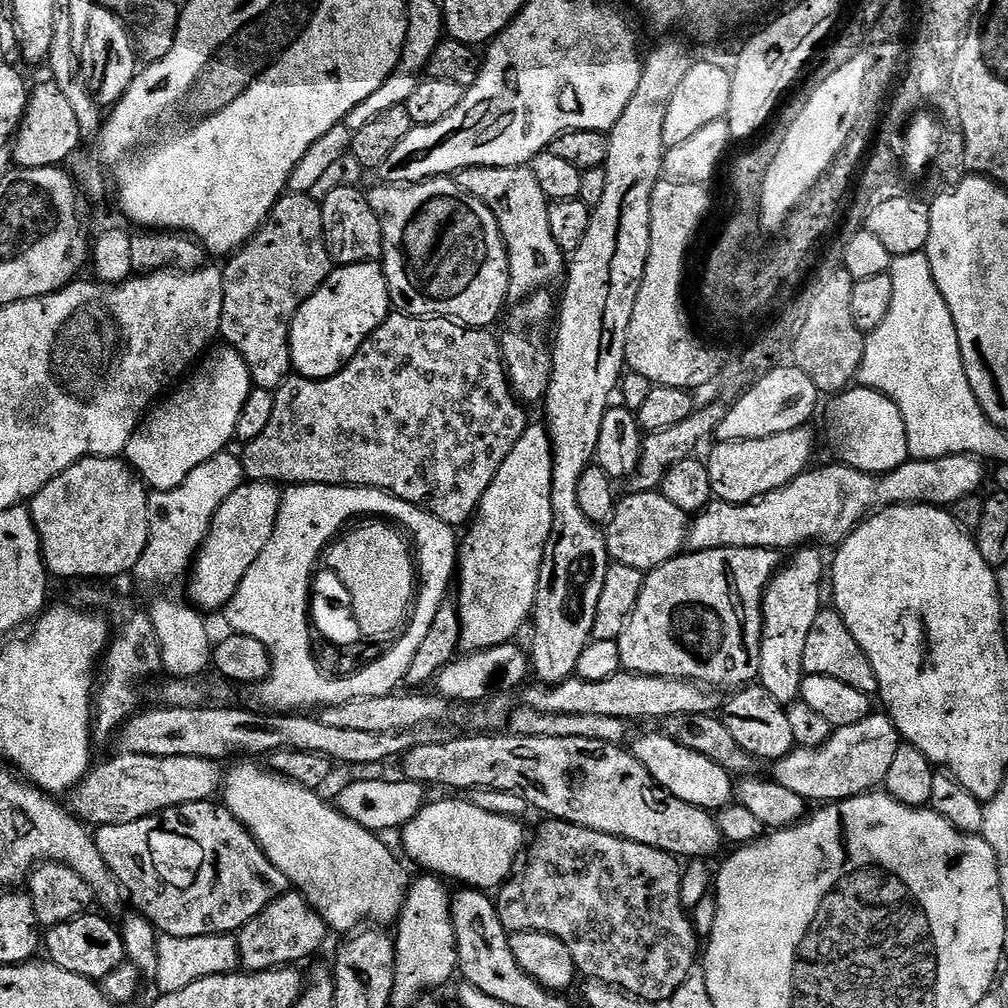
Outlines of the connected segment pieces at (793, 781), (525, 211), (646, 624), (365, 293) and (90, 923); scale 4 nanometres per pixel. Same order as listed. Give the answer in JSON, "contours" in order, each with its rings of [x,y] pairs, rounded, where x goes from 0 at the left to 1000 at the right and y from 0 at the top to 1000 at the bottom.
{"contours":[[[[863,708],[846,718],[829,722],[819,736],[811,742],[787,741],[774,754],[765,755],[765,773],[780,780],[799,796],[811,794],[816,800],[831,794],[842,794],[860,786],[870,785],[886,759],[895,731],[880,708]]],[[[527,166],[515,167],[460,167],[451,172],[452,183],[470,196],[474,196],[490,212],[504,250],[505,295],[528,294],[535,286],[544,286],[562,270],[562,251],[550,240],[546,228],[546,199],[534,181]]],[[[764,544],[687,546],[642,568],[637,589],[611,636],[616,664],[686,675],[710,685],[745,680],[753,669],[758,587],[775,563],[774,552]]],[[[376,261],[330,265],[323,280],[294,309],[286,332],[293,372],[322,377],[341,366],[368,329],[387,313],[385,281]]],[[[90,908],[74,909],[72,913],[47,922],[42,929],[42,940],[48,943],[47,951],[62,958],[62,962],[69,962],[69,966],[77,966],[86,972],[102,974],[110,964],[117,962],[119,956],[124,955],[123,933],[119,930],[118,920],[114,916],[111,918],[106,908]]]]}

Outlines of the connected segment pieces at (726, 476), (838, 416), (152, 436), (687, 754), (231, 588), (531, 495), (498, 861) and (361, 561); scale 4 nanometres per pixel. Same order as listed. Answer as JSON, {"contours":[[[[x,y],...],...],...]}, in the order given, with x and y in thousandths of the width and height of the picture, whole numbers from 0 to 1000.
{"contours":[[[[805,424],[789,425],[780,431],[768,431],[751,437],[719,437],[700,452],[706,491],[720,500],[743,500],[753,492],[778,484],[784,477],[803,467],[810,437]]],[[[845,383],[822,397],[824,399],[819,405],[819,431],[830,457],[842,461],[845,465],[855,466],[857,469],[873,471],[887,467],[902,455],[898,423],[891,418],[889,404],[881,393],[873,388]]],[[[218,343],[212,349],[201,354],[200,360],[189,370],[188,381],[180,380],[179,386],[176,384],[170,392],[160,396],[140,416],[129,435],[125,455],[148,485],[164,488],[177,483],[185,478],[185,470],[188,470],[192,462],[200,462],[200,458],[212,454],[229,441],[226,439],[231,439],[236,411],[240,411],[240,403],[244,403],[244,395],[252,384],[250,372],[240,351],[231,345]]],[[[658,725],[643,726],[631,735],[626,735],[625,745],[637,760],[656,778],[669,792],[677,792],[677,796],[685,796],[685,800],[692,800],[703,804],[722,801],[728,794],[728,770],[720,765],[712,756],[706,755],[699,748],[690,747],[681,740],[675,739],[668,731]]],[[[243,478],[236,482],[236,486],[232,486],[232,490],[228,490],[228,494],[224,494],[224,498],[220,498],[220,502],[216,502],[210,515],[210,524],[206,527],[201,543],[195,548],[186,572],[186,594],[199,608],[225,604],[236,581],[240,581],[240,573],[244,573],[244,567],[248,562],[252,562],[254,552],[260,550],[268,538],[268,530],[272,530],[279,491],[275,481]]],[[[525,420],[524,426],[518,431],[518,435],[514,435],[514,438],[510,442],[510,446],[506,446],[506,450],[502,450],[502,458],[498,458],[498,462],[494,462],[494,470],[490,470],[490,474],[486,478],[486,482],[482,486],[482,490],[478,490],[476,502],[472,505],[471,512],[468,513],[463,521],[462,527],[458,535],[455,537],[454,551],[454,577],[451,580],[452,595],[450,594],[450,602],[454,613],[456,614],[456,640],[461,648],[476,647],[480,643],[489,643],[495,639],[502,639],[513,634],[512,630],[516,627],[516,622],[520,618],[525,618],[526,612],[529,610],[532,601],[532,586],[534,585],[534,573],[538,565],[538,554],[542,546],[542,538],[546,534],[546,522],[548,521],[548,507],[546,506],[546,482],[548,481],[548,436],[544,433],[544,426],[539,420]]],[[[460,792],[433,794],[430,798],[428,795],[401,818],[400,848],[405,848],[417,863],[441,874],[453,873],[453,878],[465,882],[492,883],[508,868],[510,854],[521,844],[522,832],[516,816],[507,810],[475,803]]],[[[367,518],[365,522],[359,522],[343,532],[338,531],[325,545],[321,552],[324,564],[331,567],[339,579],[343,581],[348,591],[350,611],[358,625],[360,632],[364,634],[383,631],[400,620],[406,608],[413,587],[413,562],[406,539],[400,534],[392,523],[381,518]]]]}

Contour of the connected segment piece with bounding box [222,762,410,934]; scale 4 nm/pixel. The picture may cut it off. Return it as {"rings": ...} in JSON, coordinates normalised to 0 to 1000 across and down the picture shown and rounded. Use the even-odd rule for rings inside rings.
{"rings":[[[234,756],[230,763],[225,763],[224,769],[220,774],[220,793],[221,801],[226,803],[233,813],[243,821],[243,823],[250,828],[256,835],[258,842],[264,847],[264,851],[268,851],[268,855],[272,855],[272,859],[276,859],[276,863],[280,863],[280,867],[286,873],[287,878],[293,884],[297,885],[299,889],[306,892],[306,897],[312,904],[325,916],[326,922],[330,926],[343,925],[341,927],[349,927],[358,920],[357,917],[360,913],[369,913],[370,918],[373,919],[385,919],[390,916],[396,910],[399,899],[401,898],[401,889],[405,886],[405,879],[407,876],[407,869],[401,866],[401,861],[397,858],[398,850],[388,845],[383,838],[380,837],[378,830],[372,825],[363,823],[359,819],[355,819],[355,815],[351,815],[347,812],[343,812],[339,809],[336,802],[325,798],[317,791],[316,785],[309,782],[302,782],[298,778],[293,778],[291,774],[283,774],[282,771],[277,770],[276,767],[267,764],[261,757],[258,756]]]}

